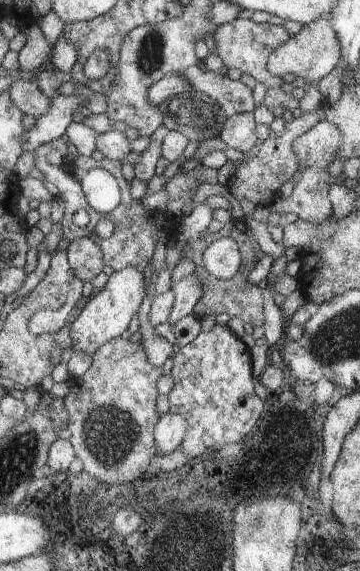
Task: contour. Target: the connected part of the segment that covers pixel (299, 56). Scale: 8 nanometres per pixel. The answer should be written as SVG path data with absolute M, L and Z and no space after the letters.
M319 18L309 25L304 25L300 32L290 36L283 45L276 47L272 55L268 57L266 68L269 73L280 79L286 73L295 73L297 77L303 77L307 81L307 87L305 87L306 94L300 99L300 108L303 113L314 114L327 100L325 90L319 88L317 84L337 66L342 56L340 51L339 38L332 23L329 19Z

